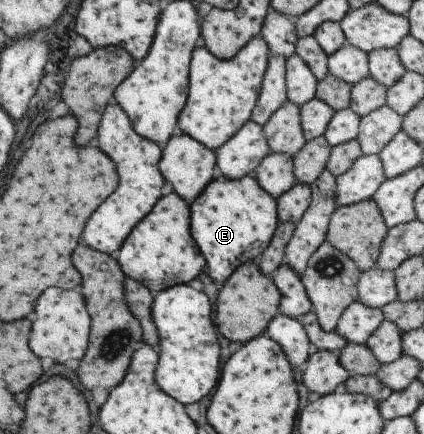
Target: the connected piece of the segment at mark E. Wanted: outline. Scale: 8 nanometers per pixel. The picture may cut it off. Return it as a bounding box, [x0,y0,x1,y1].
[189,173,278,282]

